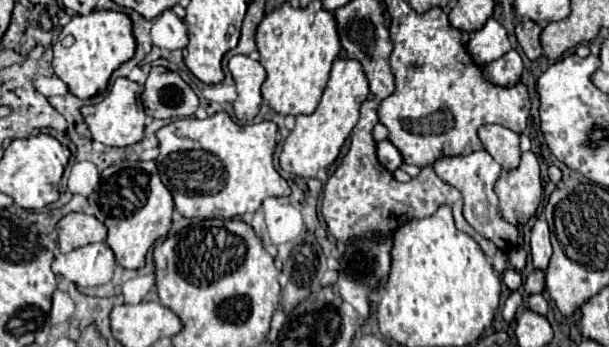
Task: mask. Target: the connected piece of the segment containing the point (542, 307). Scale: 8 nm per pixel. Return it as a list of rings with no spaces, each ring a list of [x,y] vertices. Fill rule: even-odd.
[[[542,293],[528,295],[528,297],[526,297],[526,303],[528,303],[528,307],[530,307],[532,311],[536,311],[536,313],[548,313],[548,301],[544,299]]]

